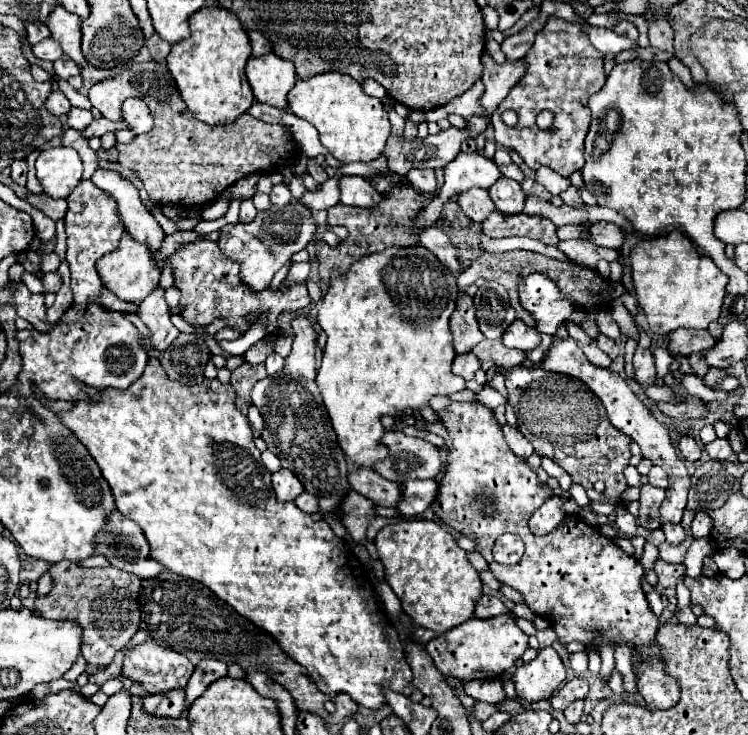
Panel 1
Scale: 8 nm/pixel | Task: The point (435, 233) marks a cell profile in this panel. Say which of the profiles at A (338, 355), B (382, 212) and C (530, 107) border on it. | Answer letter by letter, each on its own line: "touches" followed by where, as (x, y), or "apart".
A: touches (438, 258)
B: touches (416, 235)
C: apart

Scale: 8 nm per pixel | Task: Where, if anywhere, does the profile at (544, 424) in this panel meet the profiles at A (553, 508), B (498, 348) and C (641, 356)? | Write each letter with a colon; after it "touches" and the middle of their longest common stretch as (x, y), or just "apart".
A: apart
B: touches (512, 366)
C: apart

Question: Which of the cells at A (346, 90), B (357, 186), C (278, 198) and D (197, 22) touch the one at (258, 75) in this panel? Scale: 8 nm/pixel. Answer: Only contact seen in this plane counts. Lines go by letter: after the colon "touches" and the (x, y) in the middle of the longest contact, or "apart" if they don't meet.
A: touches (287, 92)
B: apart
C: apart
D: touches (247, 79)

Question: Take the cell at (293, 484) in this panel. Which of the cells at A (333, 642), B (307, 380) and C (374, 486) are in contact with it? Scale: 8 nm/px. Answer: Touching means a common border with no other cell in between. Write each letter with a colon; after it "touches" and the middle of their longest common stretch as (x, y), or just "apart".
A: touches (274, 494)
B: touches (295, 475)
C: apart

